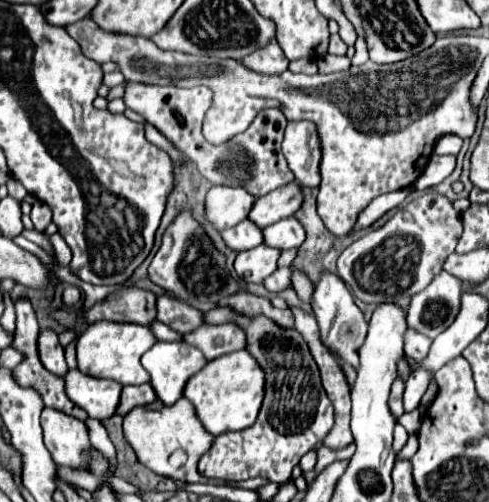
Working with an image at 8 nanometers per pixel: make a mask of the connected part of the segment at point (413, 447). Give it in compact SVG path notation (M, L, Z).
M409 434L409 440L407 440L407 444L403 446L403 450L397 452L397 460L411 458L415 452L417 452L417 434Z

